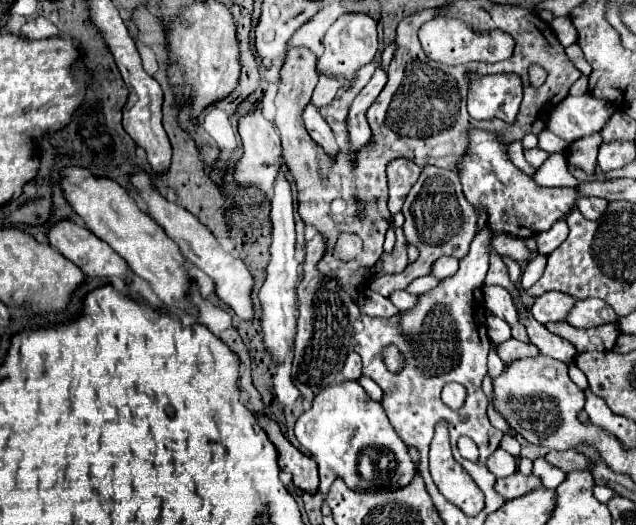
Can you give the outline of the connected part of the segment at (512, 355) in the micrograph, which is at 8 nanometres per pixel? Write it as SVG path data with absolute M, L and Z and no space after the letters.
M510 338L502 344L492 344L492 348L500 356L500 360L506 364L512 360L518 360L518 358L526 358L530 354L540 354L540 350L534 344L524 344L524 342L518 342L514 338Z

